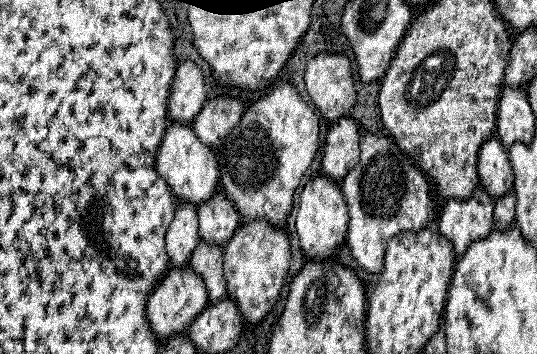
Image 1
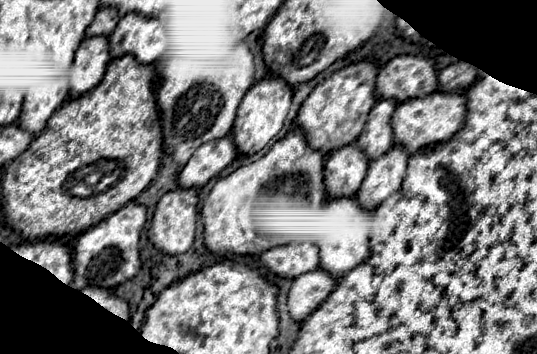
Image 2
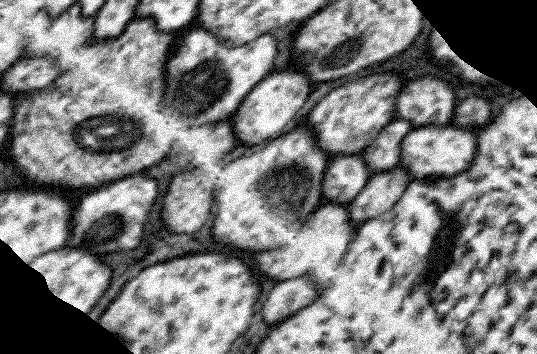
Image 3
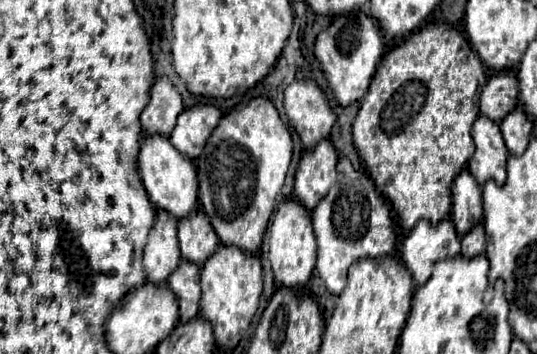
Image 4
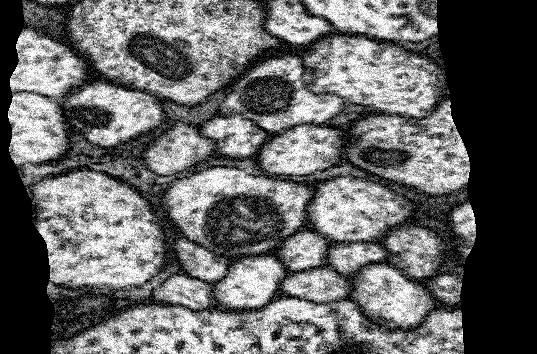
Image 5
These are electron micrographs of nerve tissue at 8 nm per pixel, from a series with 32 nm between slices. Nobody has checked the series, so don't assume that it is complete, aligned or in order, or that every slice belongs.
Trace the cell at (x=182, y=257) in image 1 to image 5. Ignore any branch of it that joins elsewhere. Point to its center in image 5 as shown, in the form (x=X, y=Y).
(x=320, y=285)

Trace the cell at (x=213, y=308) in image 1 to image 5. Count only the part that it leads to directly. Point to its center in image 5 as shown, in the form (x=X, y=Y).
(x=418, y=251)

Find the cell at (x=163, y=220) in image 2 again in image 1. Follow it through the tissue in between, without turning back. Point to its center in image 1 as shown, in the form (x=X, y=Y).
(x=328, y=78)

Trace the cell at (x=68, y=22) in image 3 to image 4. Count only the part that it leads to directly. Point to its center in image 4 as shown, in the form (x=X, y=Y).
(x=490, y=160)

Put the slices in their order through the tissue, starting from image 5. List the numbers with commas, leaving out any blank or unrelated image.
5, 4, 3, 2, 1

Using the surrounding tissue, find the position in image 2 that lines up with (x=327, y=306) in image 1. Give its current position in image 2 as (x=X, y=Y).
(x=298, y=42)

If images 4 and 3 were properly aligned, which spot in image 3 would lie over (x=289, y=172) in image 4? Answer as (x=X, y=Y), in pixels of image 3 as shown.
(x=227, y=162)

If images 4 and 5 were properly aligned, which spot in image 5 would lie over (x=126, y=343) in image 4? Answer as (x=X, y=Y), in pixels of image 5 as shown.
(x=410, y=307)

